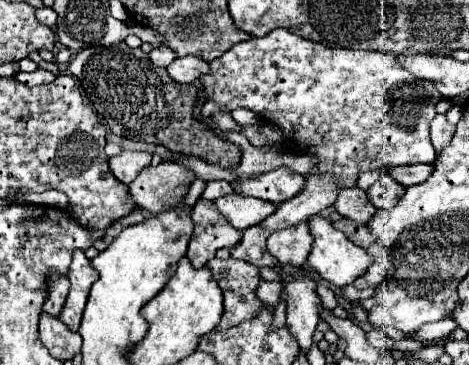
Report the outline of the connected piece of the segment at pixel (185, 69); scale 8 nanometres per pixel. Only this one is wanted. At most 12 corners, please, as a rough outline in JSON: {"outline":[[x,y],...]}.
{"outline":[[184,56],[168,66],[172,80],[192,84],[210,66],[200,56]]}

